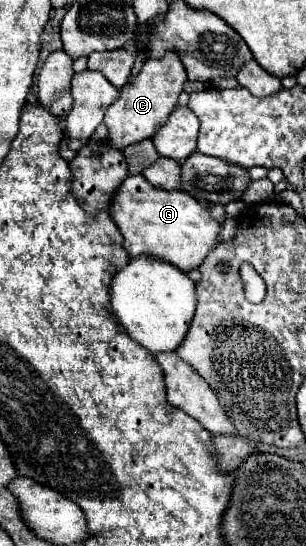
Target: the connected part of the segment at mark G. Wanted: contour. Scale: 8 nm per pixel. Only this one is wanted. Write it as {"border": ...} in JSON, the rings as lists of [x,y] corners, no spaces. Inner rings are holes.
{"border":[[[130,175],[112,199],[112,219],[122,231],[124,249],[130,257],[148,255],[188,273],[198,269],[206,255],[220,243],[222,223],[212,219],[208,207],[184,191],[152,187],[142,175]]]}

